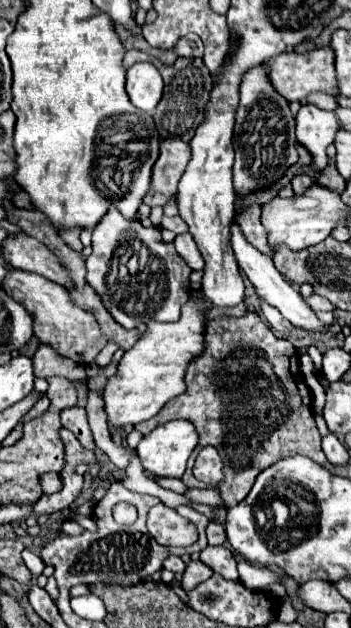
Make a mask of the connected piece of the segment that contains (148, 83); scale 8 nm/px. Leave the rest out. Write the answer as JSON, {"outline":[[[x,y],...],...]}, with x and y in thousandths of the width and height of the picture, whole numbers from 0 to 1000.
{"outline":[[[382,102],[359,115],[359,146],[370,162],[410,175],[433,178],[462,156],[462,121],[439,102]]]}

